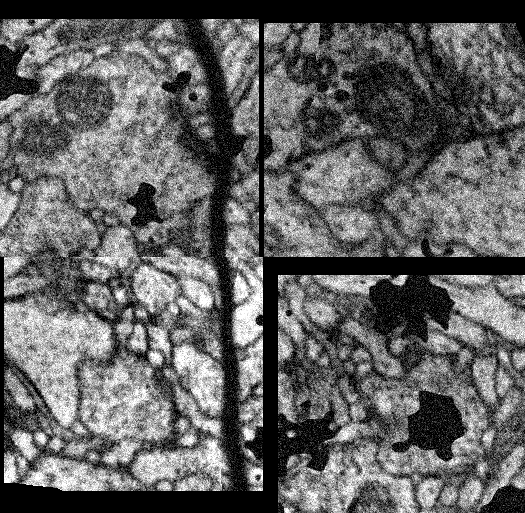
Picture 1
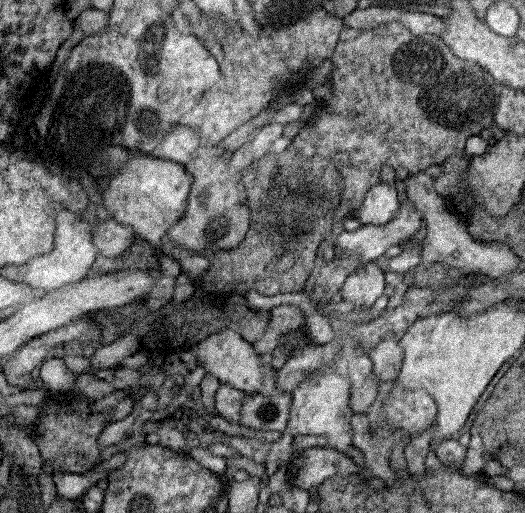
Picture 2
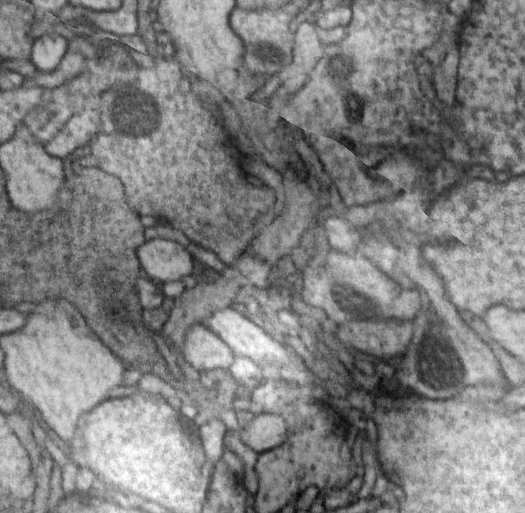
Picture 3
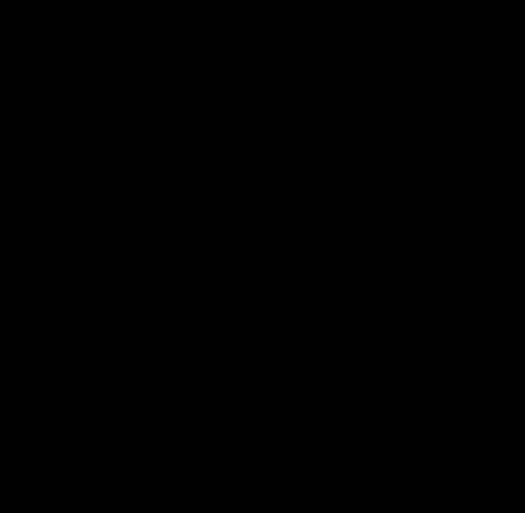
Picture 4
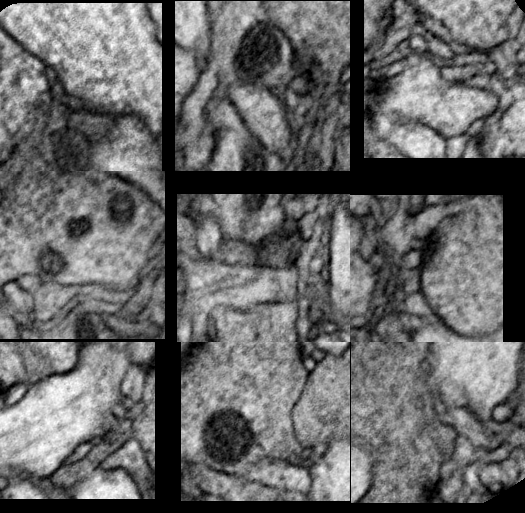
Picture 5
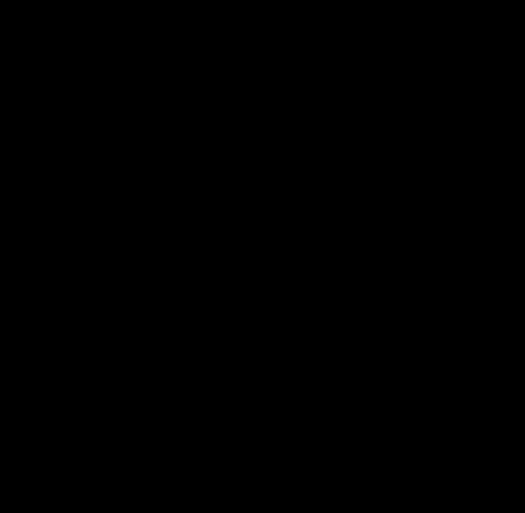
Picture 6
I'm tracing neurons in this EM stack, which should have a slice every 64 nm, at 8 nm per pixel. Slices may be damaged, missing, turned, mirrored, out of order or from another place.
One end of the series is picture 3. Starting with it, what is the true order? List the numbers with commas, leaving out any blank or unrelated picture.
3, 5, 1, 2

